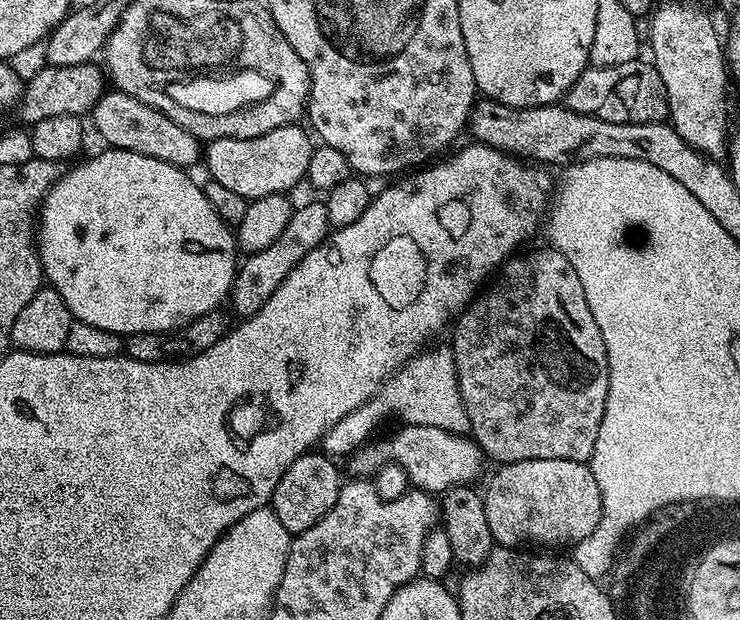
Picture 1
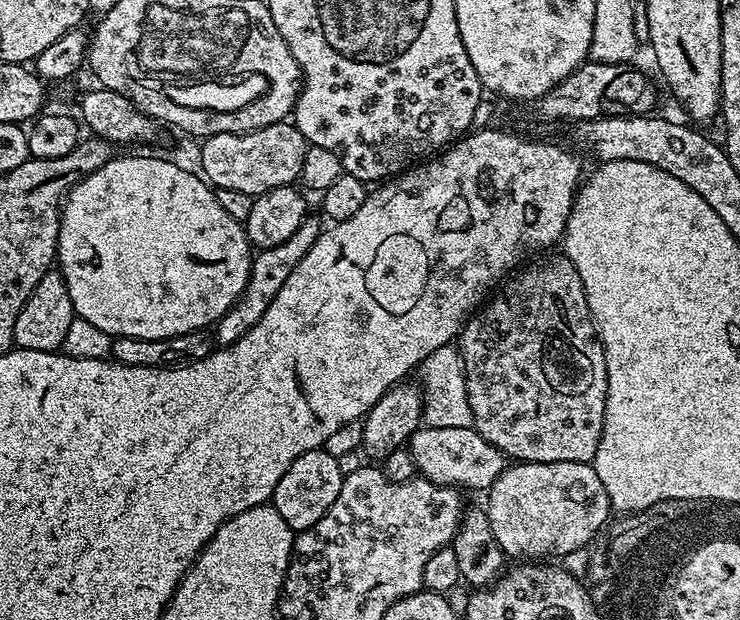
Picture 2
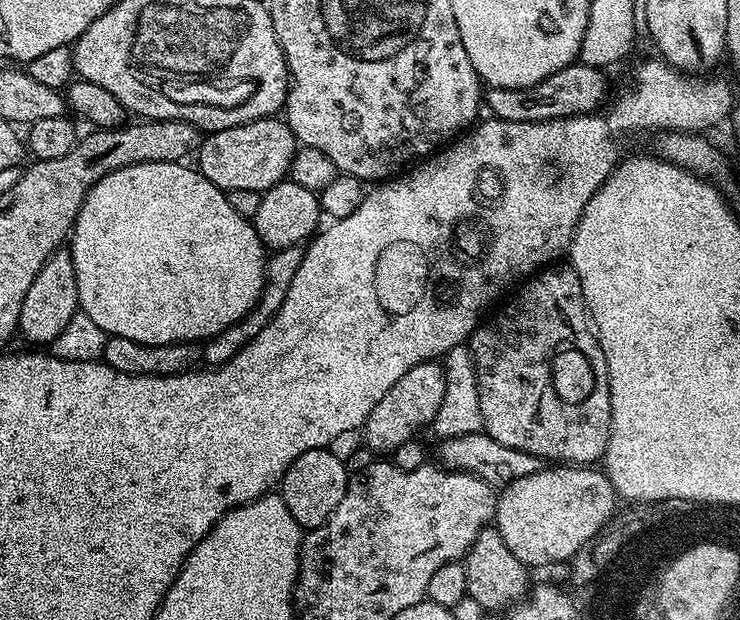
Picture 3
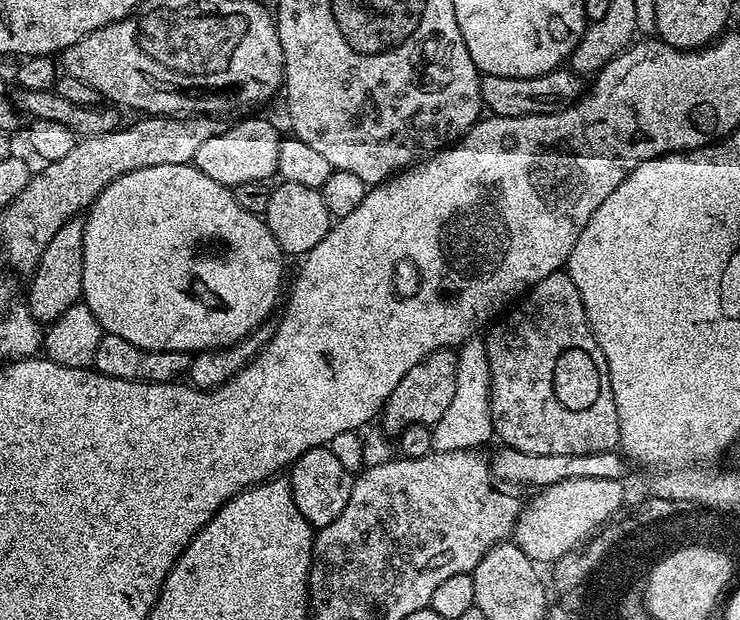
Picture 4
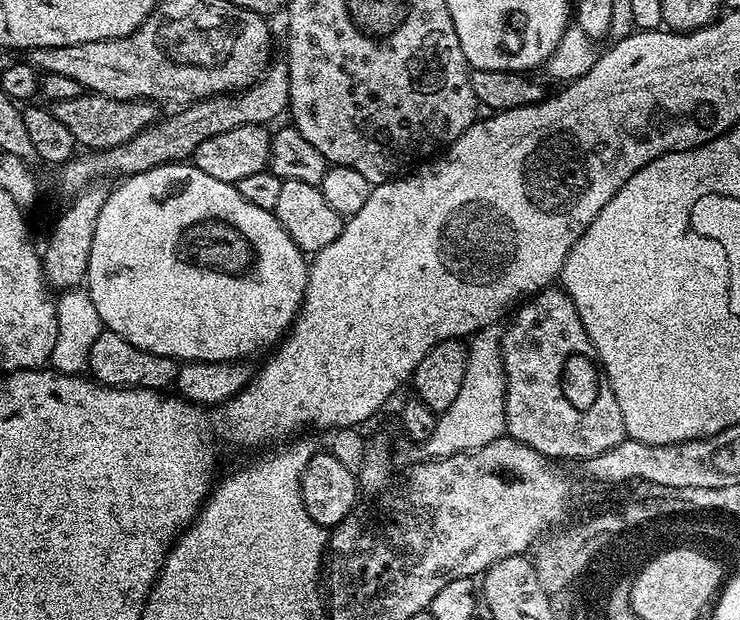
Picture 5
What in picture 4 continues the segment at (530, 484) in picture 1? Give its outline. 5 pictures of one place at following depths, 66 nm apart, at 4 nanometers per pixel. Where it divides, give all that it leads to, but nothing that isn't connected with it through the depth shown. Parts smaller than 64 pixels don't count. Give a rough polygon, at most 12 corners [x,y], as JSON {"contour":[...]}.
{"contour":[[574,478],[521,509],[537,564],[577,549],[625,505],[621,479]]}

